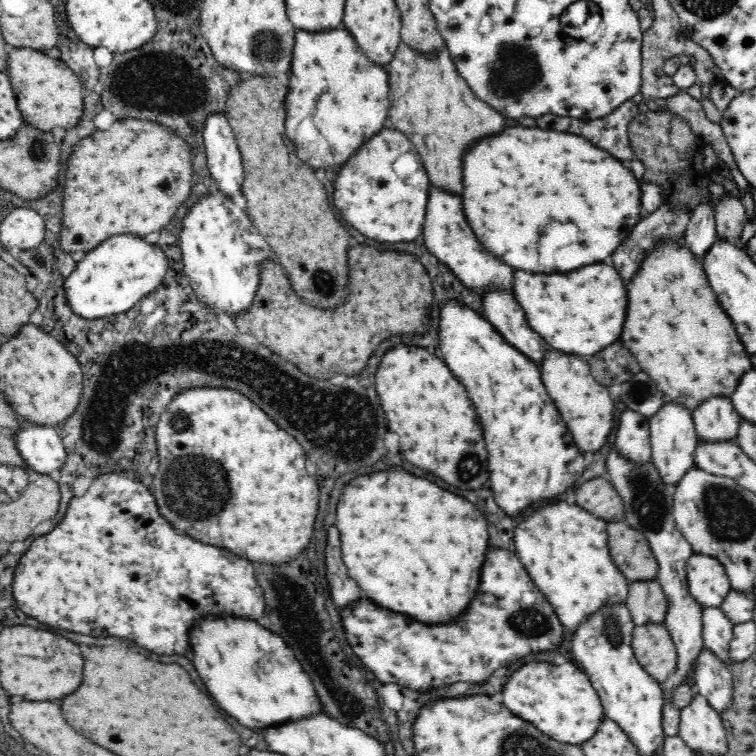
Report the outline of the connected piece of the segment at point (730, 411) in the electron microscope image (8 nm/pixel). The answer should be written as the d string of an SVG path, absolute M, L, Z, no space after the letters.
M712 398L693 413L699 443L736 442L741 420L731 399L726 398Z

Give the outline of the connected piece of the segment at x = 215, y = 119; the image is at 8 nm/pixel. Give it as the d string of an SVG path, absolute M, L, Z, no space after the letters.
M210 116L204 128L207 167L215 183L215 190L229 198L236 206L246 206L242 194L244 170L241 152L224 116Z

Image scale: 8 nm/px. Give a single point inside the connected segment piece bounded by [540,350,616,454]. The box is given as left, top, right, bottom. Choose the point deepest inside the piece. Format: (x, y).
(584, 404)

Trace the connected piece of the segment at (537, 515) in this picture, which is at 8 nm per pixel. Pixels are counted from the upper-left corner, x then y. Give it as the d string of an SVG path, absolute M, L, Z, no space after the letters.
M560 502L536 510L516 530L516 552L570 634L598 610L627 604L629 580L610 558L606 522L578 506Z

